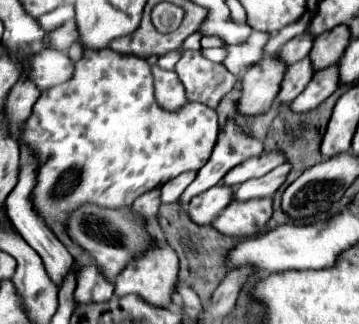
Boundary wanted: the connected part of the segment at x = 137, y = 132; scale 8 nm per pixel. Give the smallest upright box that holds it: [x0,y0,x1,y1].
[24,48,216,246]

